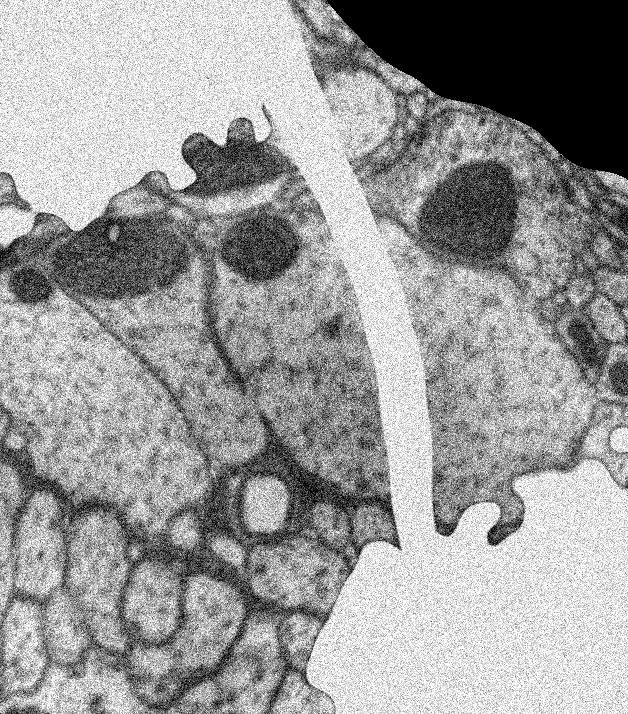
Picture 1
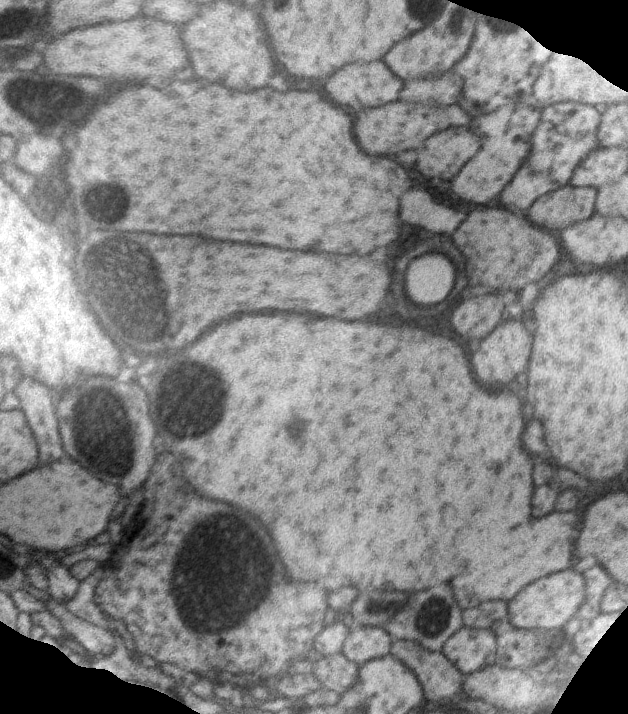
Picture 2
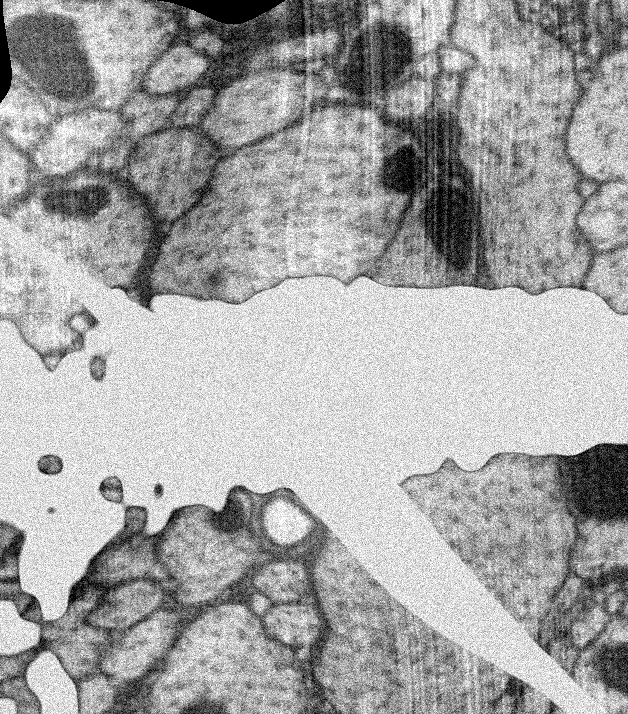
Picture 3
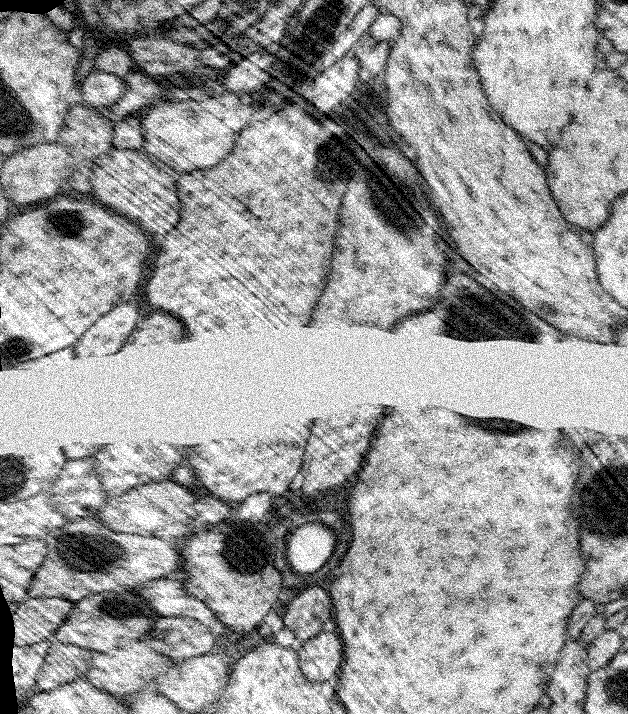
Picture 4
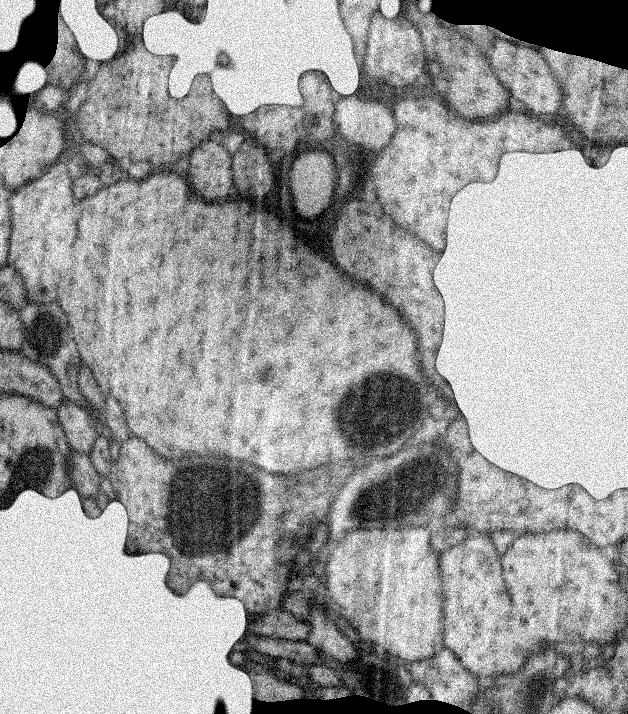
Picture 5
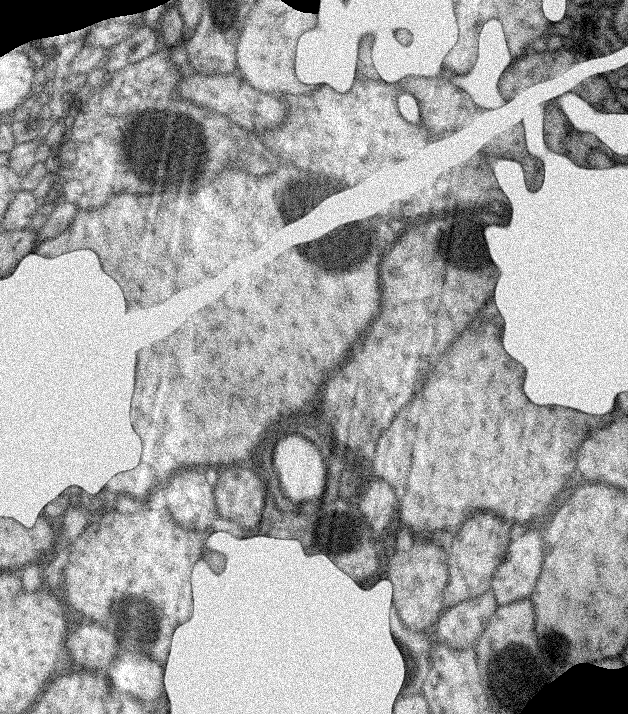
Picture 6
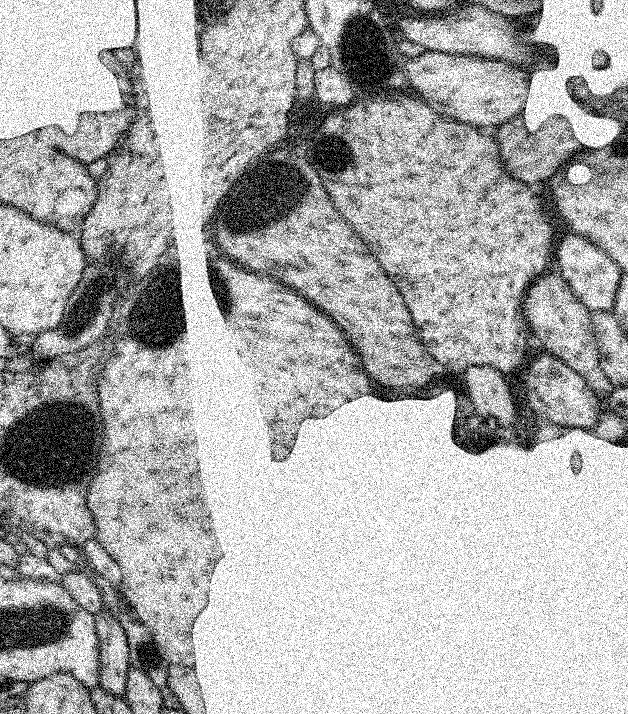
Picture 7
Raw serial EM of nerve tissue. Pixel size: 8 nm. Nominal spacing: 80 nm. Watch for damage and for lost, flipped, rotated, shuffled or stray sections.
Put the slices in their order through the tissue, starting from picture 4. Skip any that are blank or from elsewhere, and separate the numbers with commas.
4, 6, 3, 7, 5, 2, 1

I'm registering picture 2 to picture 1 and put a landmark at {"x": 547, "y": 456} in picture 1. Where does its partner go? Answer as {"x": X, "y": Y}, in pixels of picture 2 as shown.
{"x": 481, "y": 517}

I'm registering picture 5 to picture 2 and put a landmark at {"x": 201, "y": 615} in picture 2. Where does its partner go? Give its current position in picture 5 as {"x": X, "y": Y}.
{"x": 186, "y": 538}

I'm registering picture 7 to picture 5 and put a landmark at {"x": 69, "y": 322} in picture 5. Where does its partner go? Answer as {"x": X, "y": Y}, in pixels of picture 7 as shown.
{"x": 166, "y": 642}

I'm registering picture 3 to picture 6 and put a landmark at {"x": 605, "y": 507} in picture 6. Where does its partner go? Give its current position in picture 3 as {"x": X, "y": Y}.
{"x": 130, "y": 216}

